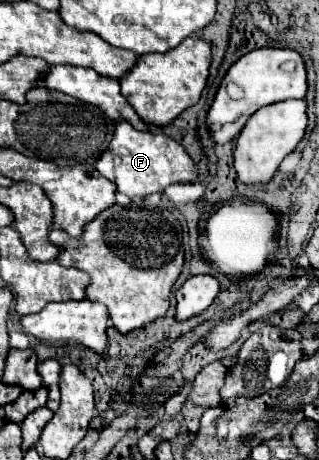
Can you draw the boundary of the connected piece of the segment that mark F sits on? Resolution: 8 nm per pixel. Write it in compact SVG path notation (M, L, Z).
M118 121L110 147L96 159L96 171L110 179L120 193L128 197L144 197L150 193L162 193L168 185L190 183L198 177L194 161L184 147L164 135L162 131L136 131L130 123Z

